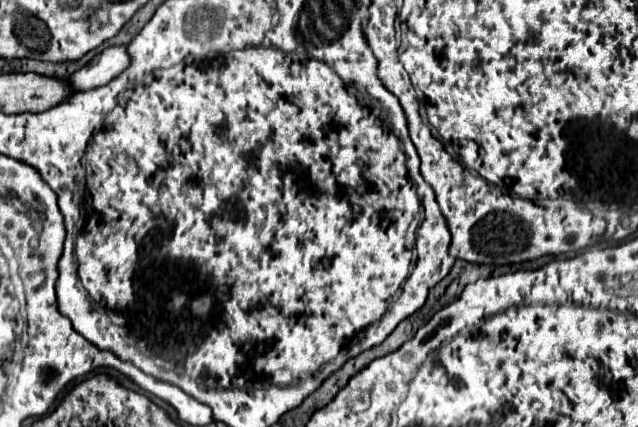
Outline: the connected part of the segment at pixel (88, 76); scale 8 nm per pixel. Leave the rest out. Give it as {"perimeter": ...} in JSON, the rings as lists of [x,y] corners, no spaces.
{"perimeter":[[[113,46],[99,52],[87,66],[69,76],[69,88],[73,92],[87,92],[99,86],[105,86],[115,76],[119,76],[129,64],[125,46]]]}

